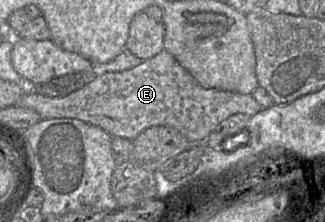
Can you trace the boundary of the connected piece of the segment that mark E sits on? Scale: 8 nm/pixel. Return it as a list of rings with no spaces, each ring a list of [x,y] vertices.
[[[165,49],[141,64],[120,72],[106,72],[66,96],[49,97],[36,92],[24,92],[17,105],[36,111],[42,119],[72,118],[97,126],[112,137],[133,140],[143,130],[152,126],[169,126],[176,129],[190,143],[203,143],[210,132],[223,120],[234,114],[253,116],[262,106],[252,94],[241,94],[214,88],[203,88]]]

